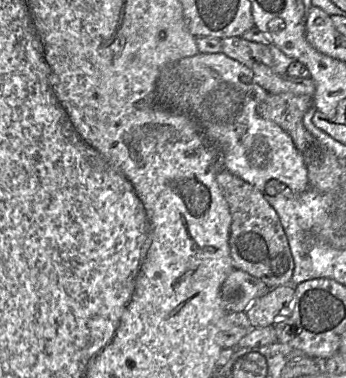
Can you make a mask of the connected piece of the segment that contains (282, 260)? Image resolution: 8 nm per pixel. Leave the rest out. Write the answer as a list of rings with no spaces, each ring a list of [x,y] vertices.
[[[220,171],[216,181],[231,215],[229,248],[233,267],[260,279],[269,289],[292,284],[294,260],[276,211],[258,189],[229,171]]]

